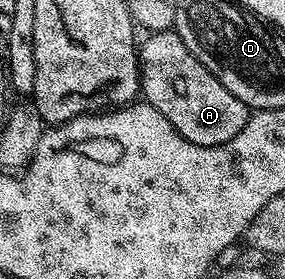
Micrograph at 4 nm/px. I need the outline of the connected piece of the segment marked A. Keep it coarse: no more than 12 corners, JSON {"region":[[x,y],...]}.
{"region":[[146,34],[141,91],[183,138],[214,147],[246,107],[183,45]]}

